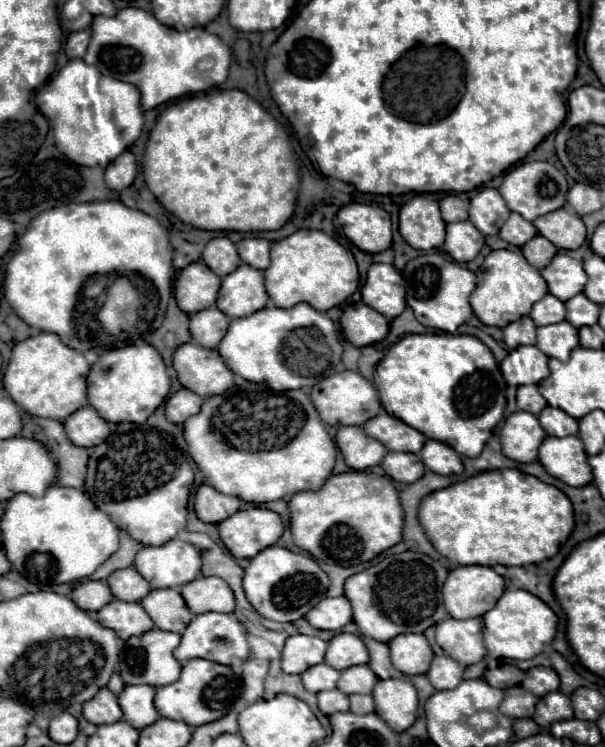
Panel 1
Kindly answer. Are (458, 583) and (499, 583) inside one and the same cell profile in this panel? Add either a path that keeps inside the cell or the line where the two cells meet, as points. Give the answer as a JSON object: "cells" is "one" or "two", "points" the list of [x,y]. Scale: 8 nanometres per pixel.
{"cells":"one","points":[[478,582]]}

